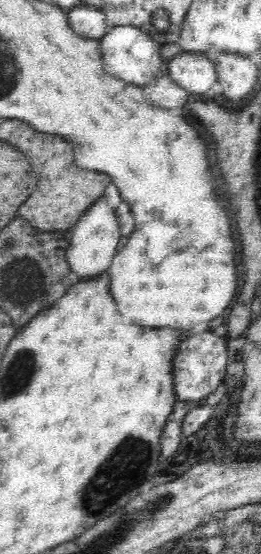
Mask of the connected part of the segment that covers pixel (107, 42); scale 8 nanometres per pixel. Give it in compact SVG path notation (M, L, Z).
M124 25L109 29L99 40L103 69L110 76L123 80L125 83L143 87L149 80L160 76L161 46L150 36L150 33L136 26Z

